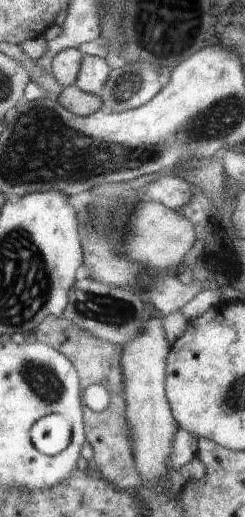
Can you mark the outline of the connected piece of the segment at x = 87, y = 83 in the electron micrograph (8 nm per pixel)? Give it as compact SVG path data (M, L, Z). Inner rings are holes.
M83 55L75 85L81 91L100 96L110 71L110 66L103 58L94 55Z

